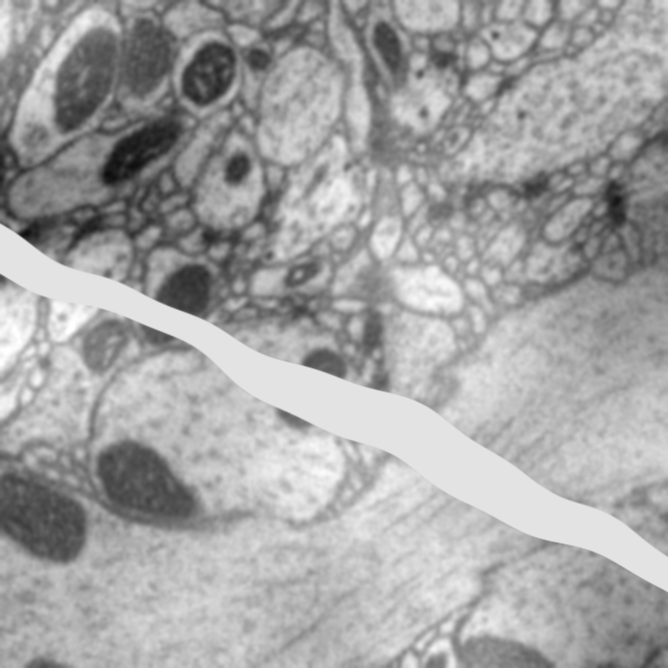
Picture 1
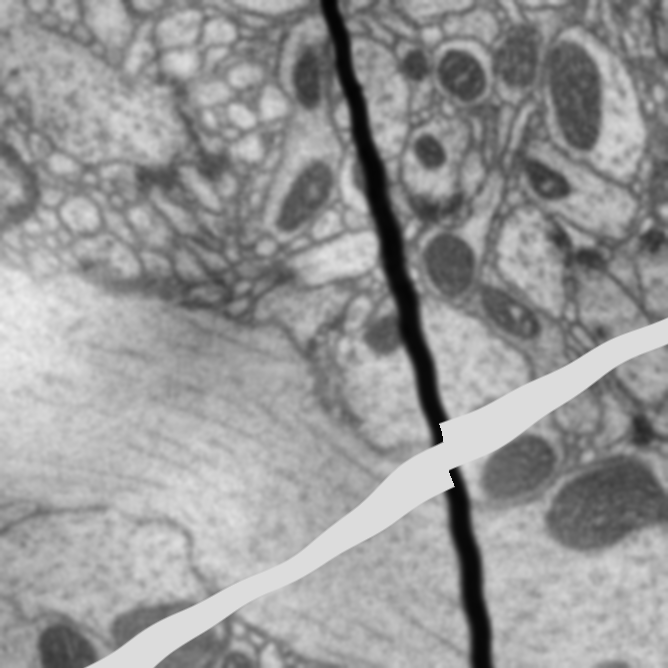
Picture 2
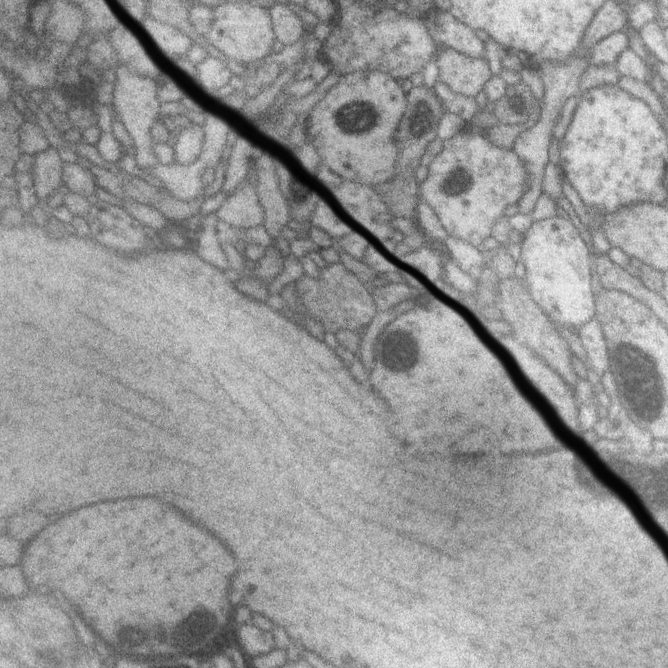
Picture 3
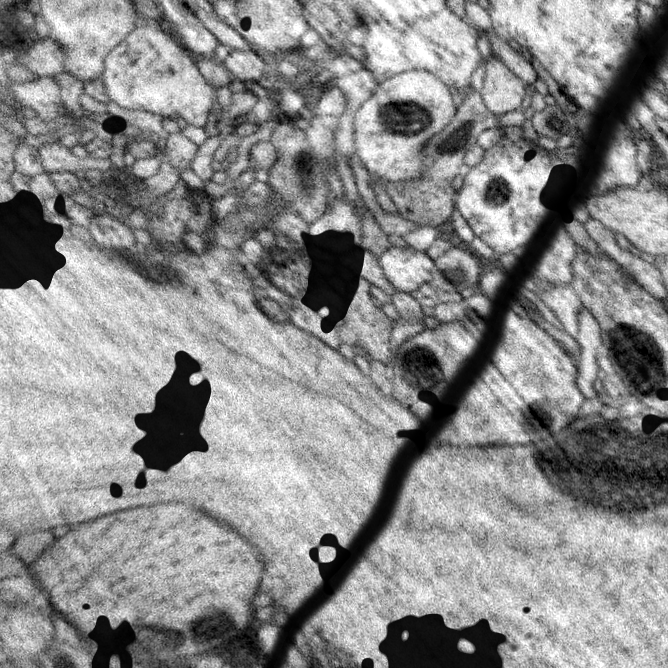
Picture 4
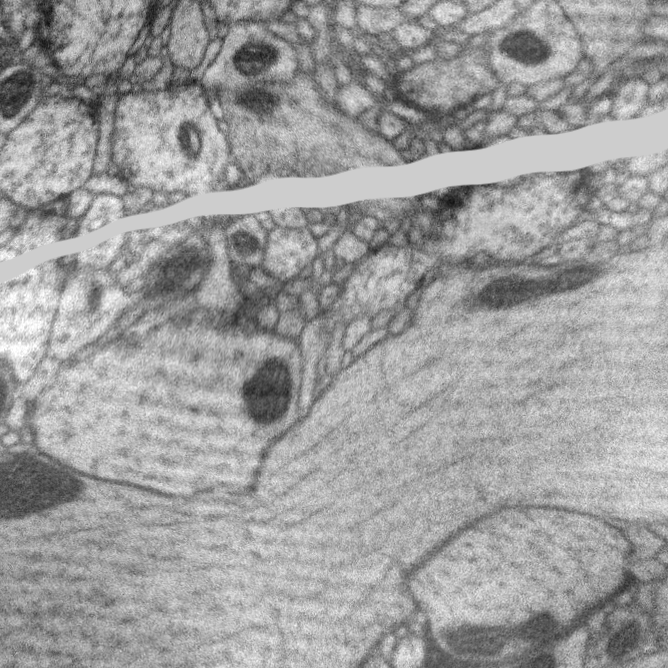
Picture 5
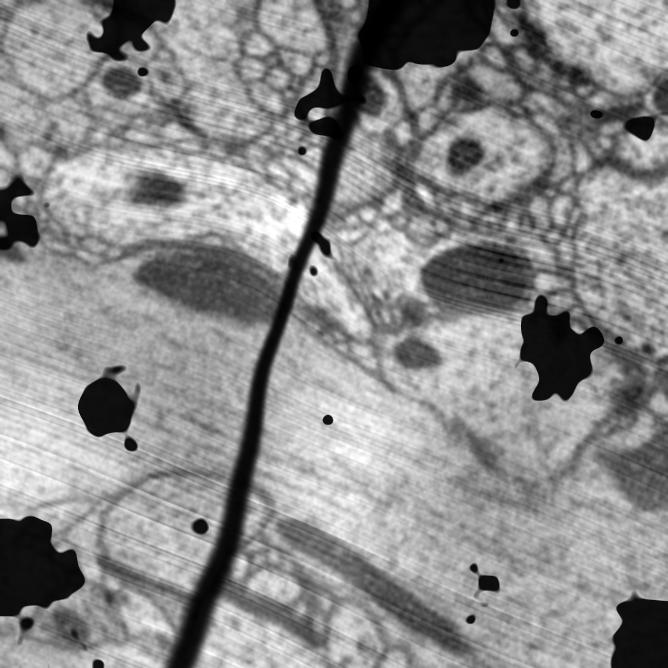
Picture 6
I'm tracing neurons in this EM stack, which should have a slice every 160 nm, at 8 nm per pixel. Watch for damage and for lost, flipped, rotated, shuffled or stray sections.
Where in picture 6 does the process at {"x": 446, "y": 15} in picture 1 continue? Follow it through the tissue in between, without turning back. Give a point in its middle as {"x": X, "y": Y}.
{"x": 289, "y": 14}

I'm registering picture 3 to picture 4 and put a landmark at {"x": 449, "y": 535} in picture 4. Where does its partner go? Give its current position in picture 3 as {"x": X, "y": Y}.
{"x": 483, "y": 532}

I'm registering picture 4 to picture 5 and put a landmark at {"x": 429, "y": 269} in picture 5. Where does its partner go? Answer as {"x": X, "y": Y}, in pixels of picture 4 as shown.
{"x": 249, "y": 258}

